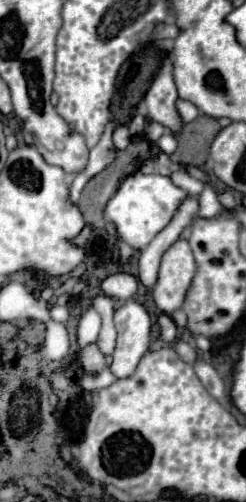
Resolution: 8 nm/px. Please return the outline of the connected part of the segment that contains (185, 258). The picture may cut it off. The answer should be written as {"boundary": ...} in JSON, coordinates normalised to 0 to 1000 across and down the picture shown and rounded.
{"boundary":[[[724,476],[659,508],[642,560],[618,572],[626,604],[659,624],[691,627],[699,620],[740,612],[756,576],[789,548],[789,536],[797,536],[789,512],[780,512],[780,500],[764,496],[756,476]]]}

